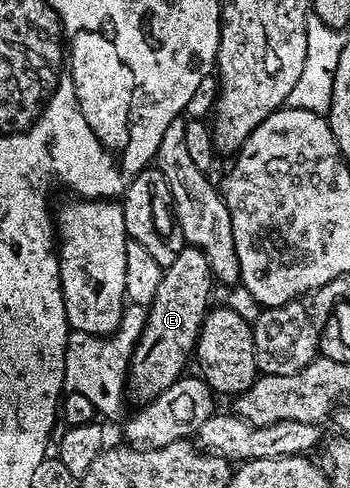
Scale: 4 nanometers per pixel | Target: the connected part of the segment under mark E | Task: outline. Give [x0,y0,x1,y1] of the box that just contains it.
[126,245,214,404]

